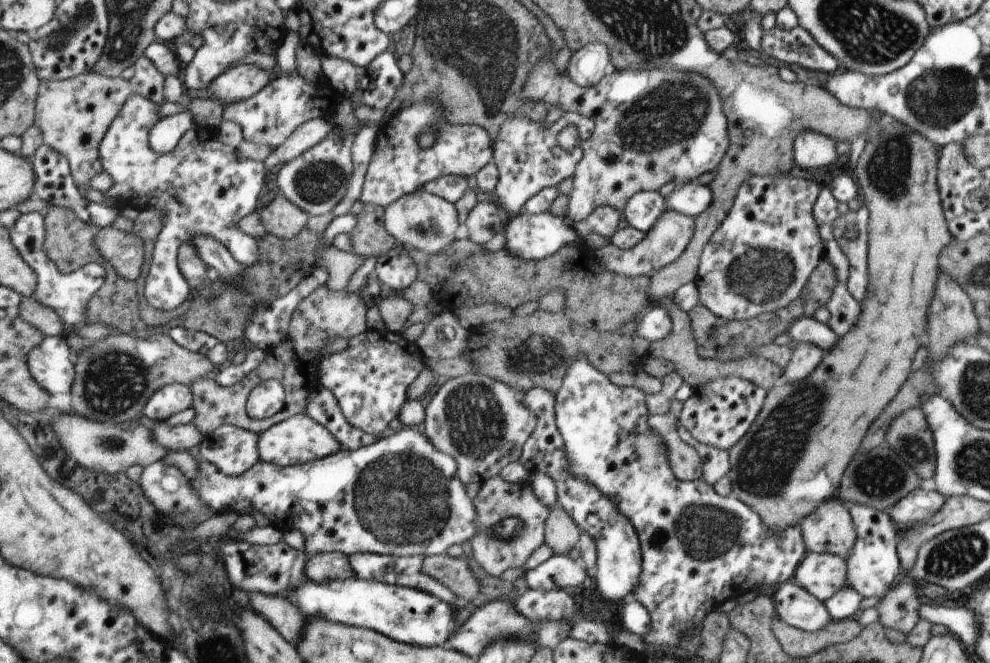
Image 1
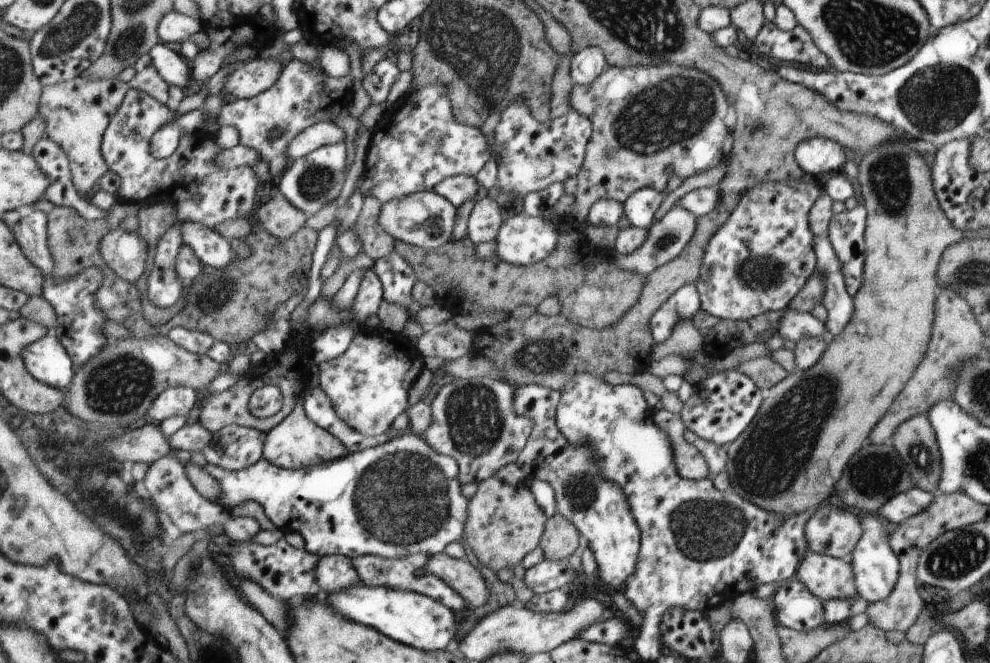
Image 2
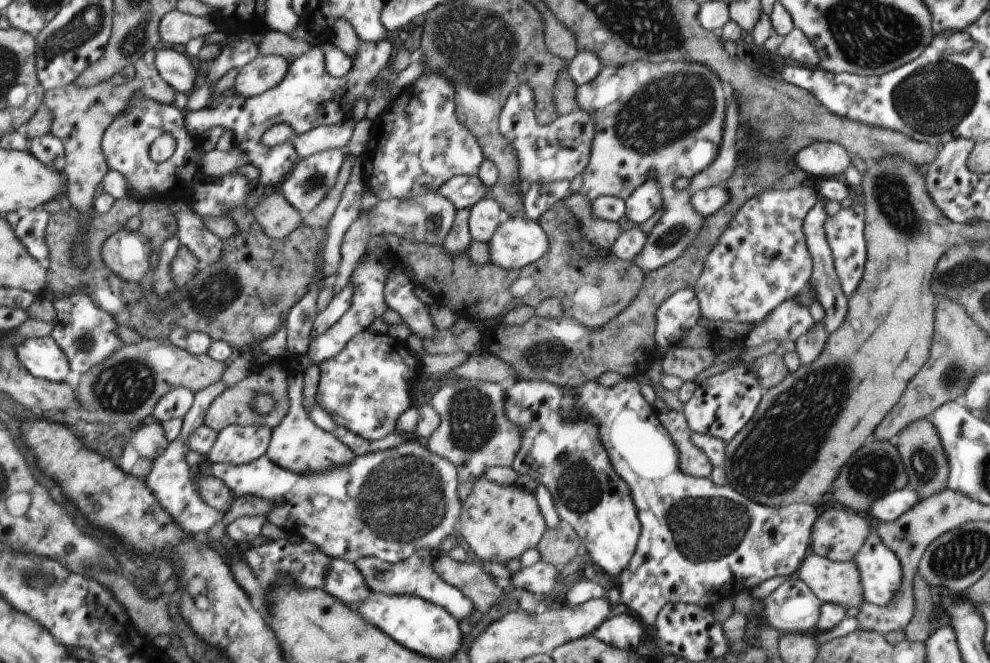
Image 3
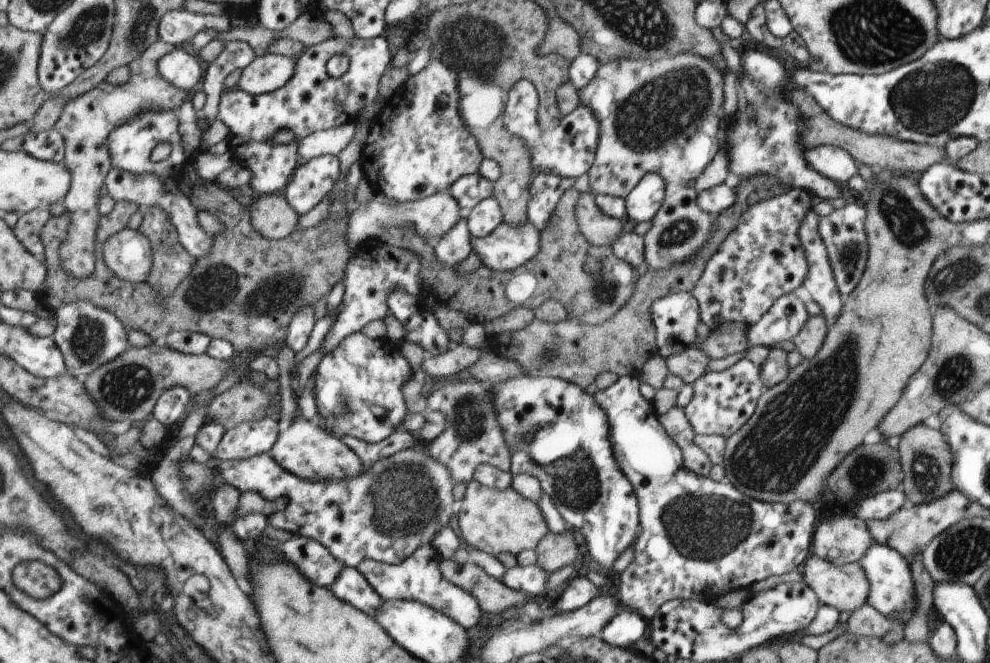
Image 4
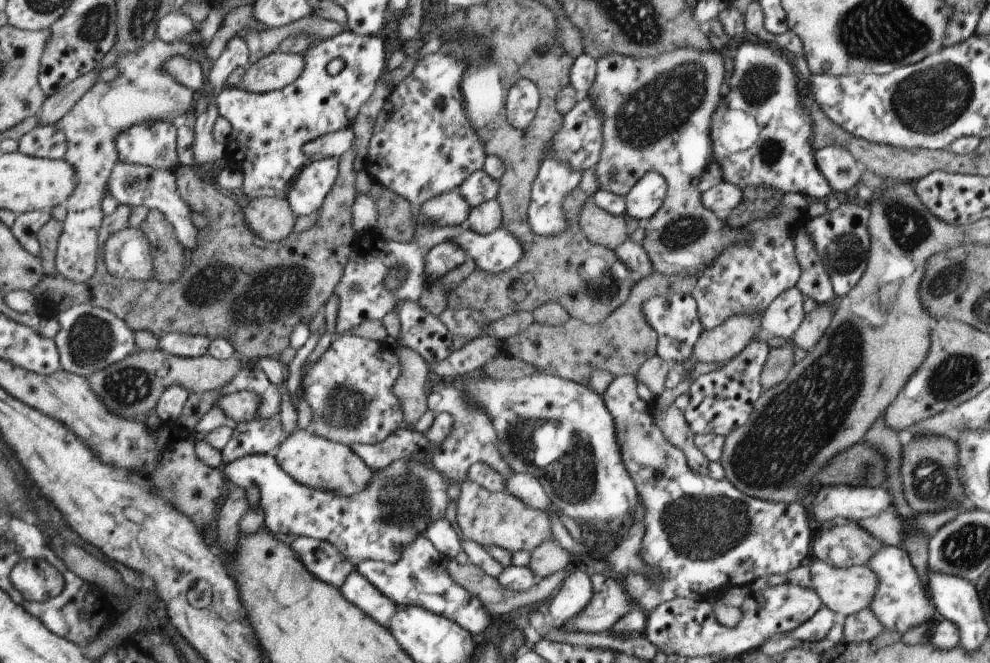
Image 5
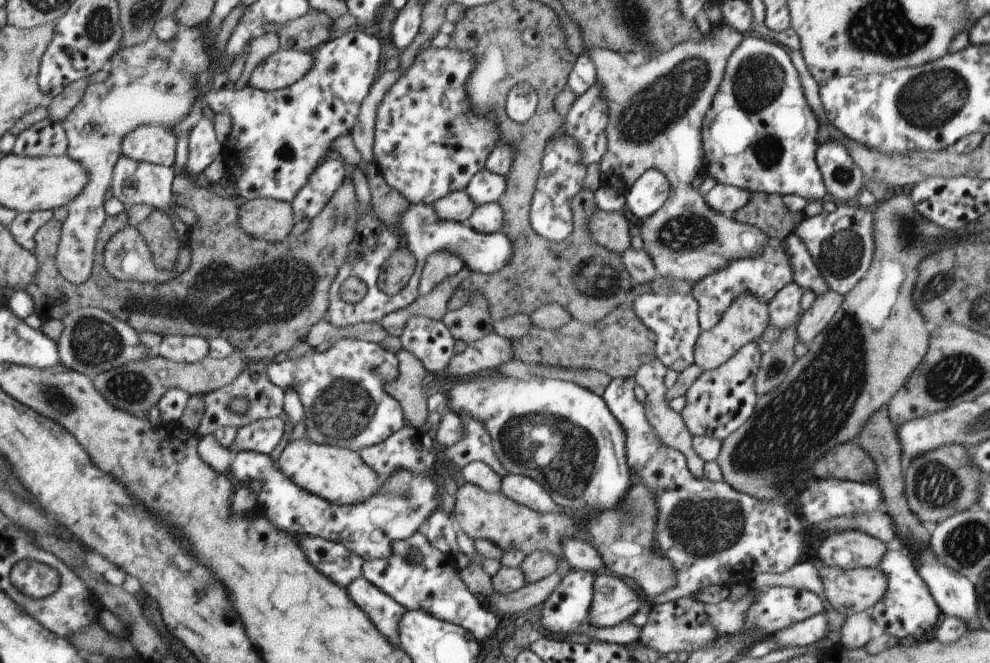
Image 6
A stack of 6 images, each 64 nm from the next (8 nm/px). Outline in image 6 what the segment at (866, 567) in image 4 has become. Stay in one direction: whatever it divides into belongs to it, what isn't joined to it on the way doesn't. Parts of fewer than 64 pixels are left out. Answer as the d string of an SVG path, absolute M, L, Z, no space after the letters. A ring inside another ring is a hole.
M890 546L884 558L877 566L888 578L887 592L884 598L869 609L870 617L882 632L899 640L905 636L921 636L927 628L931 628L939 618L939 607L934 597L929 596L929 589L922 577L915 572L913 564L904 550Z

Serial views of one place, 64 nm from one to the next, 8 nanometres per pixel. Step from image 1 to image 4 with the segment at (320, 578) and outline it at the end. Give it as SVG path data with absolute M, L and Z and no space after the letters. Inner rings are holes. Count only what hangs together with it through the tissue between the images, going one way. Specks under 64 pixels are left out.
M345 566L331 590L341 599L355 605L356 609L375 617L380 612L382 598L369 586L355 567Z

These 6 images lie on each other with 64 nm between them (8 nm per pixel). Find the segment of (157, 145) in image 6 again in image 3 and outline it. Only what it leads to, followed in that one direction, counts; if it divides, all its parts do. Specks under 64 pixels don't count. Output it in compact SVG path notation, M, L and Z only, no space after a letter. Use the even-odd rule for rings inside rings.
M136 91L127 106L127 110L107 128L102 143L103 152L110 169L121 172L129 186L133 188L133 198L147 201L173 200L187 202L197 216L205 218L225 218L235 208L250 207L258 192L256 183L244 175L231 172L219 178L213 178L203 172L203 154L201 142L196 134L187 130L179 108L160 104L145 91ZM171 132L178 138L176 152L170 160L159 163L151 158L152 142L161 134Z

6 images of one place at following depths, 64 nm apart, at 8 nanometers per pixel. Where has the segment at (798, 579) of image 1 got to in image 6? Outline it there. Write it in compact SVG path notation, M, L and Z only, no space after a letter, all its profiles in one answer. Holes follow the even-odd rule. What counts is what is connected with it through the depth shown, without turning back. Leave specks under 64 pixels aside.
M821 565L817 570L825 598L845 617L869 611L887 592L888 578L879 568L847 570Z

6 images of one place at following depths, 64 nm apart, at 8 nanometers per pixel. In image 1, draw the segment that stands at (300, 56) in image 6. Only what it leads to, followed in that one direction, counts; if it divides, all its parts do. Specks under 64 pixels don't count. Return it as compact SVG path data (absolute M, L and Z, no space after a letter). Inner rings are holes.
M238 65L219 75L209 86L215 98L230 105L258 95L278 77L276 67L263 70L257 65Z

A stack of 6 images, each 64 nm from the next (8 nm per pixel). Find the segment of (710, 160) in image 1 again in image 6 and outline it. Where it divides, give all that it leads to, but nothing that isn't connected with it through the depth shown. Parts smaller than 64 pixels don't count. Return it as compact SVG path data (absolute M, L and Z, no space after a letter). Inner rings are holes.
M721 20L700 39L684 40L669 50L639 61L597 47L586 46L583 51L597 70L596 82L602 86L602 96L608 104L608 121L604 128L606 149L598 162L600 184L625 194L647 169L657 169L671 183L670 198L653 215L644 219L640 227L642 249L651 259L658 276L694 284L714 271L729 267L736 260L757 258L766 246L767 236L761 229L715 212L706 204L703 194L691 186L695 175L702 174L704 170L700 130L705 111L713 106L714 94L722 82L723 68L726 68L725 62L737 50L742 39L742 33Z

